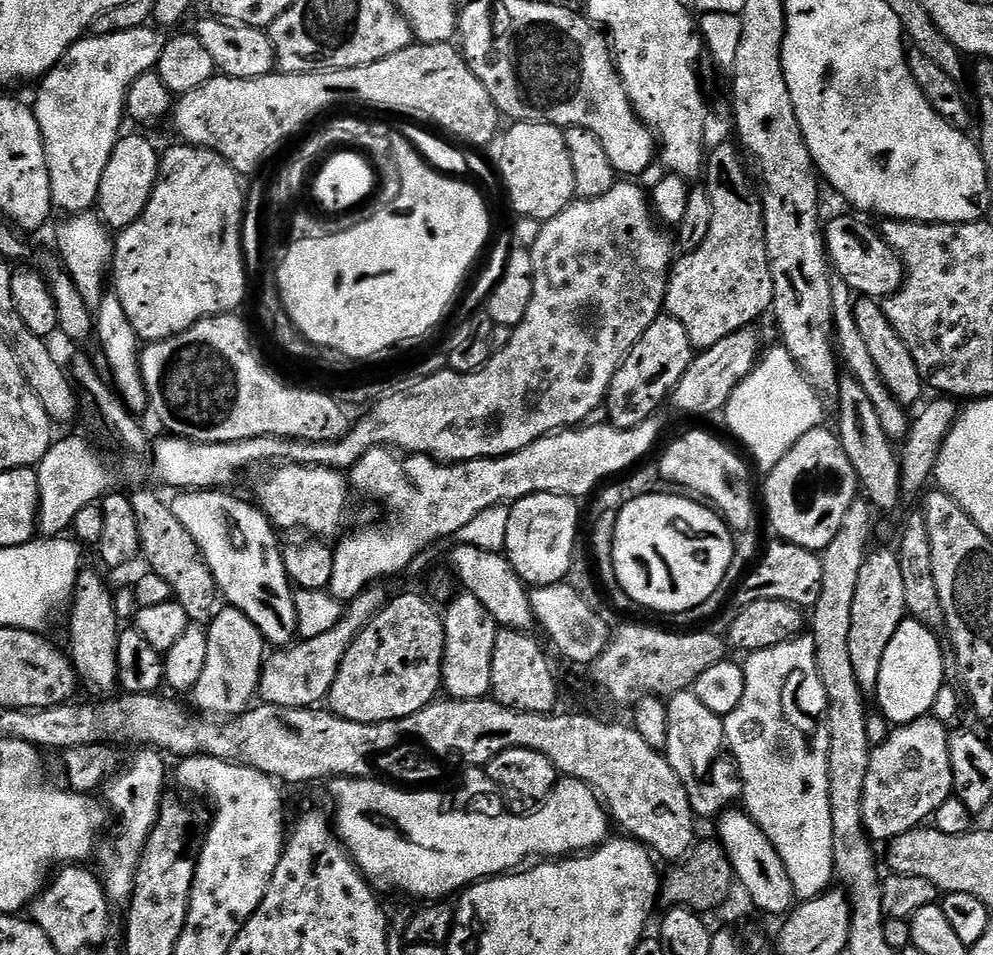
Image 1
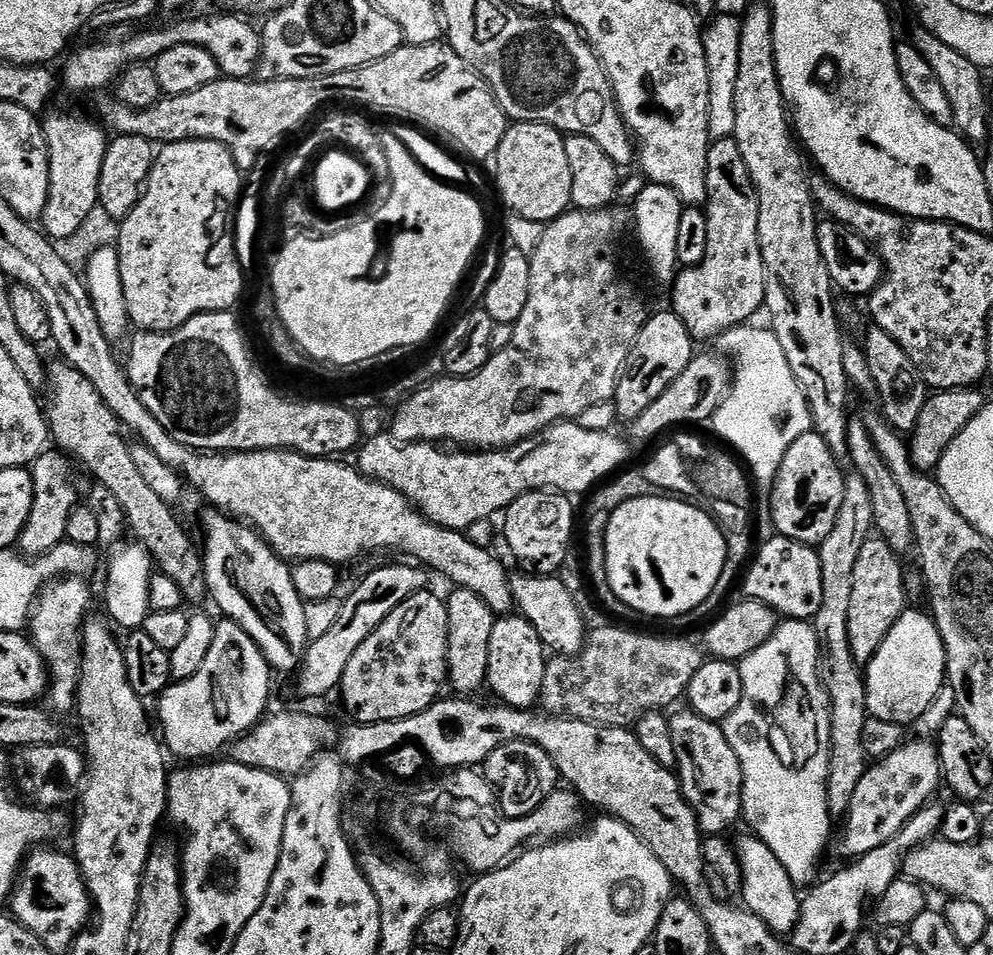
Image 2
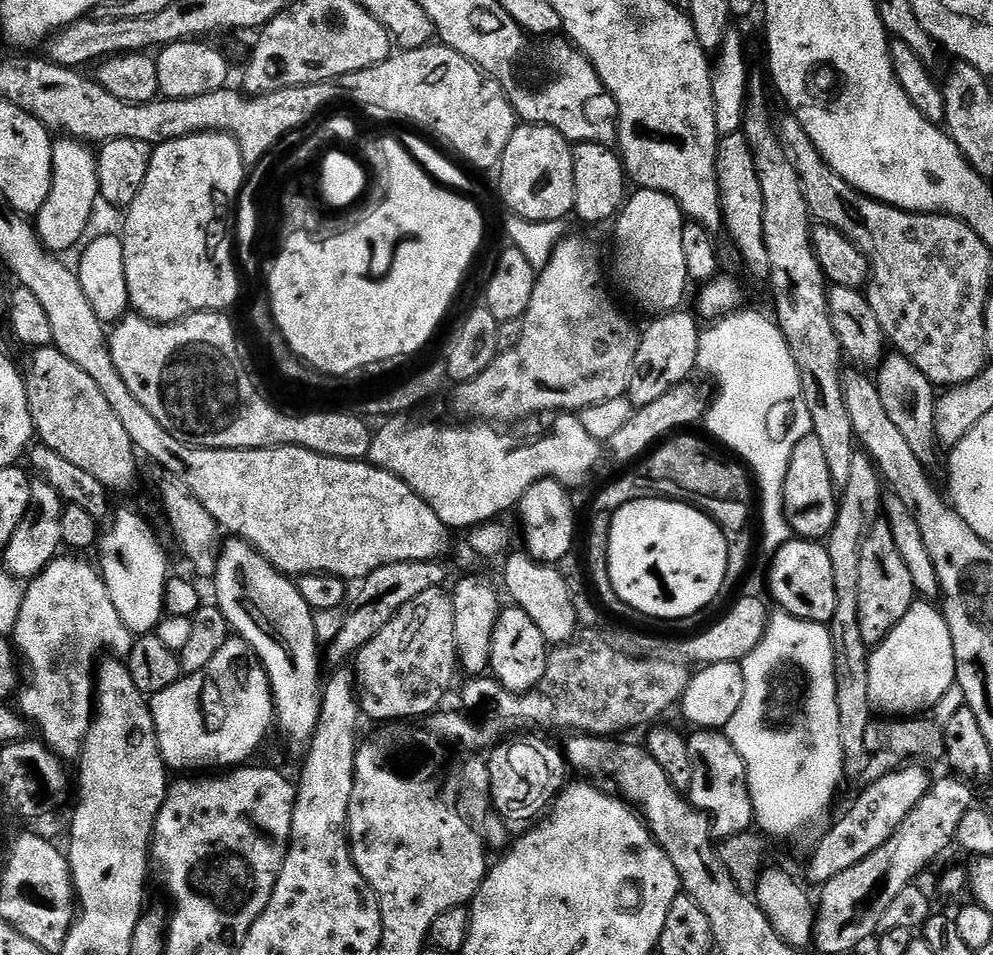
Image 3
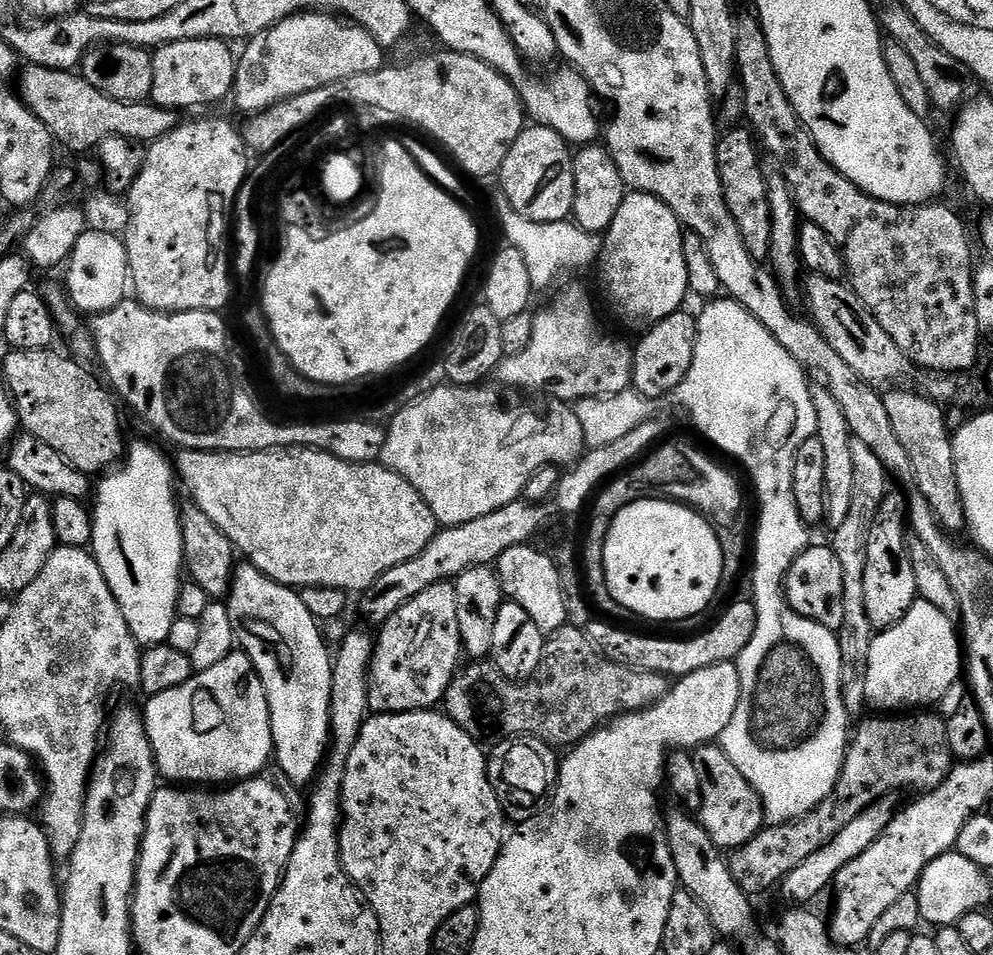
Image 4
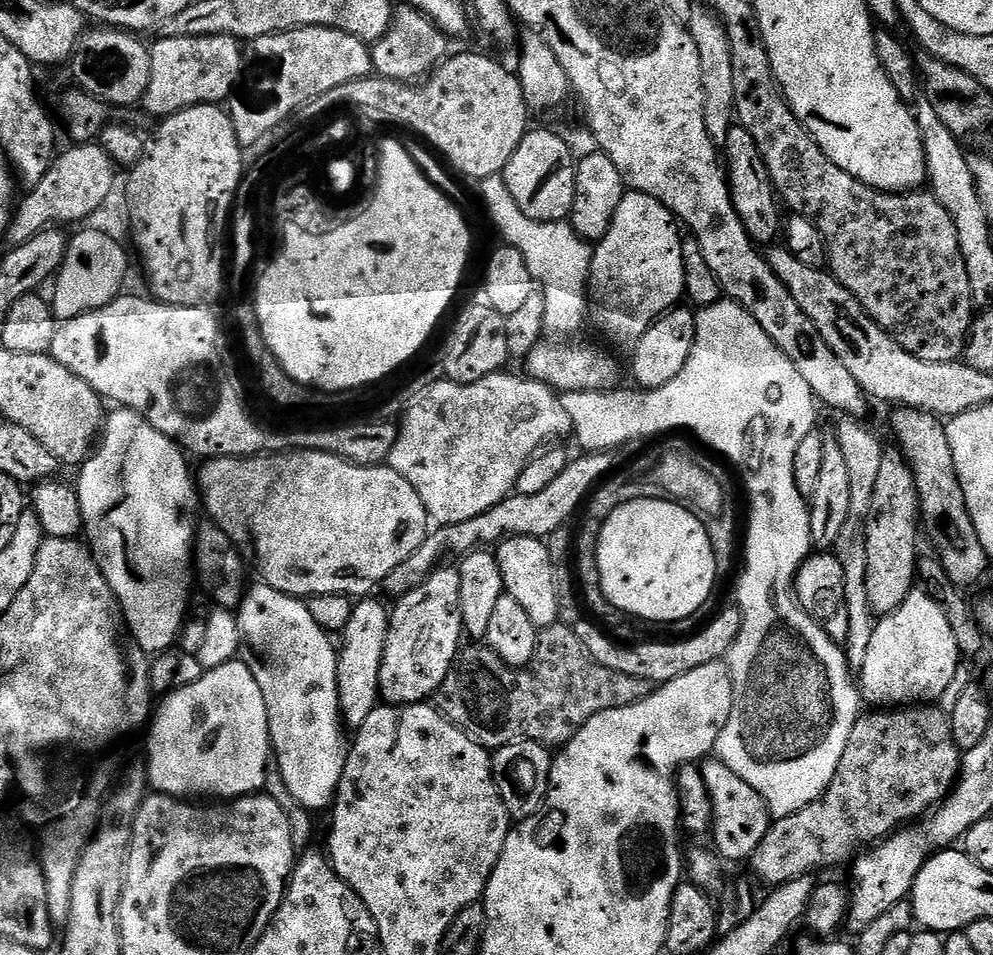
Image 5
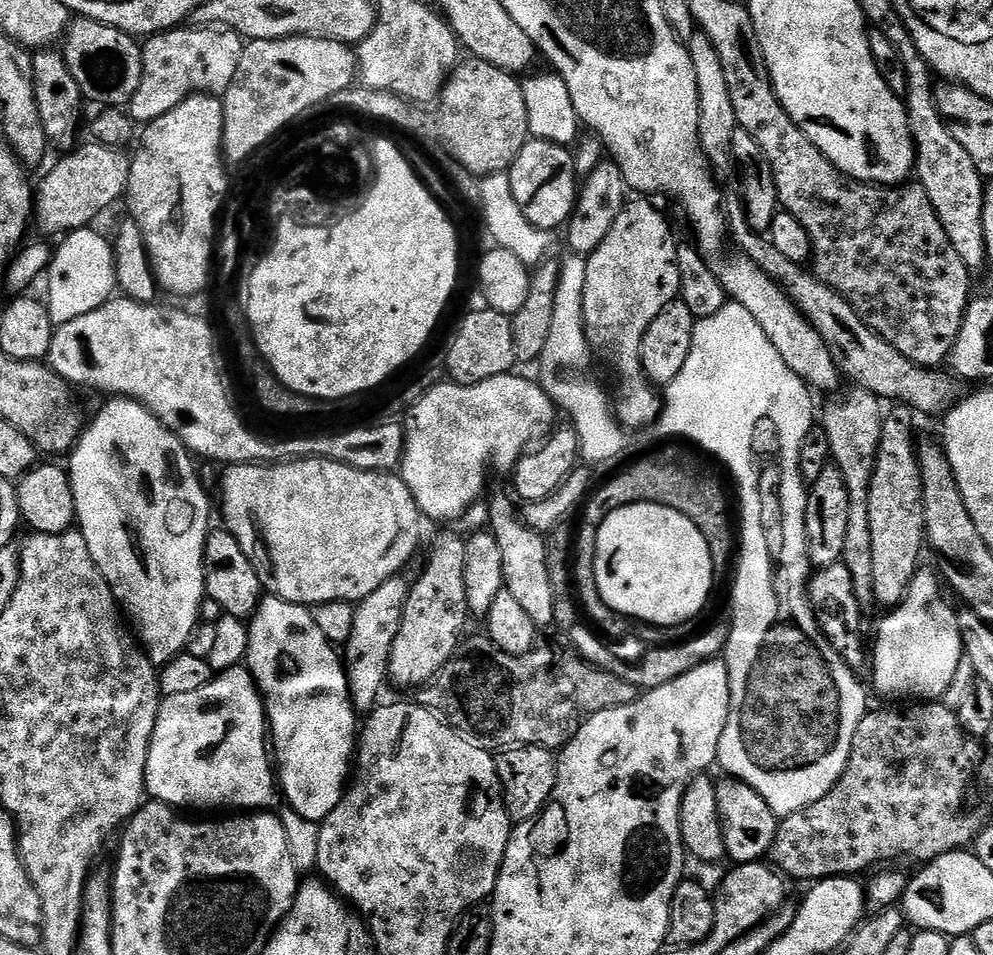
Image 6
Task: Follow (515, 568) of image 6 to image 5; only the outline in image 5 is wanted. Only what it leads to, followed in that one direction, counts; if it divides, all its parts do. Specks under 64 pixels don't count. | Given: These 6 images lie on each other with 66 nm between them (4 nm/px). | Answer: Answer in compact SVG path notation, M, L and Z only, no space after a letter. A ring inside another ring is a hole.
M510 536L495 545L494 555L502 570L504 591L522 610L526 610L530 622L538 630L548 628L560 619L558 614L558 590L554 586L554 570L548 545L544 540L535 540L529 536Z

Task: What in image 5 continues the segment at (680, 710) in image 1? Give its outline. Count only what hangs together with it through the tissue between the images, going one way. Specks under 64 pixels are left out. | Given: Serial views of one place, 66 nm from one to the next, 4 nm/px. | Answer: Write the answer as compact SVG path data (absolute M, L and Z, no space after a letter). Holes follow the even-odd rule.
M708 758L700 764L702 778L706 778L706 790L712 803L712 831L710 840L716 843L715 851L725 860L747 861L766 837L770 825L770 813L766 802L750 786L750 782L742 782L730 766L726 766L718 758Z

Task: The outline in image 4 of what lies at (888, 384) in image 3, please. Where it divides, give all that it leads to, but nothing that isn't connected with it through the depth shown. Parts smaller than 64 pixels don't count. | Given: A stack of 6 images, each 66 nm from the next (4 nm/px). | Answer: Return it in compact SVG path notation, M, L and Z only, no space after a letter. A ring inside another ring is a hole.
M888 390L883 393L884 405L886 406L886 415L890 417L890 422L894 425L894 434L898 434L898 442L902 442L902 447L906 449L906 455L910 458L910 466L912 467L912 479L911 483L914 485L915 491L922 494L922 498L926 498L926 502L930 502L930 510L934 512L934 518L940 523L940 527L949 534L957 534L956 532L963 533L966 528L966 514L964 513L964 507L962 506L962 490L958 490L958 470L954 466L954 450L952 449L953 433L948 432L948 420L944 417L945 409L941 405L932 401L929 396L916 392L892 392L896 390Z

